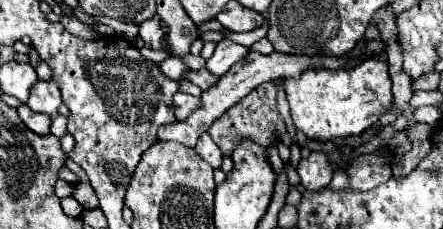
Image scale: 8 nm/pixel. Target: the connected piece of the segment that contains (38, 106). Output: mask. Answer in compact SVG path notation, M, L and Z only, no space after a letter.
M37 80L35 88L31 88L31 96L27 106L33 112L49 114L51 118L57 116L57 108L61 106L61 92L53 80Z

